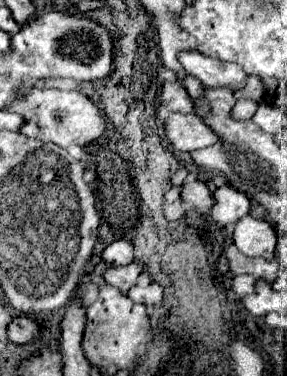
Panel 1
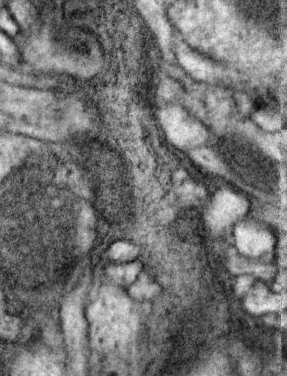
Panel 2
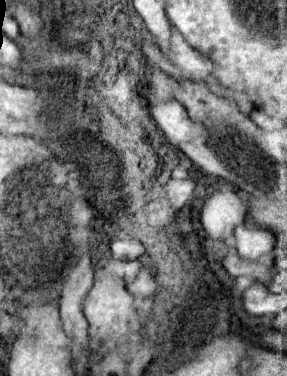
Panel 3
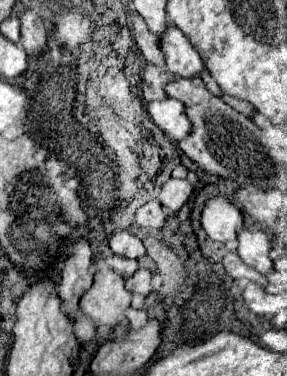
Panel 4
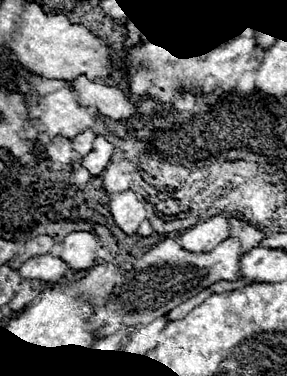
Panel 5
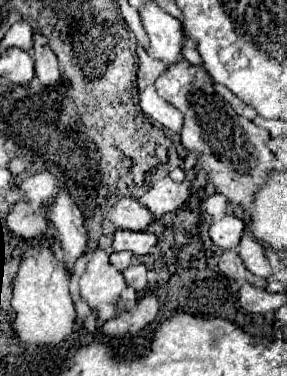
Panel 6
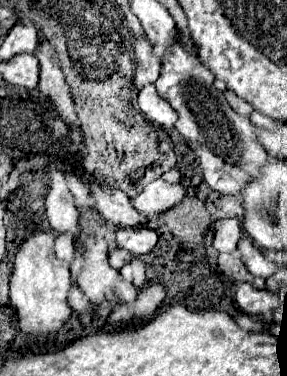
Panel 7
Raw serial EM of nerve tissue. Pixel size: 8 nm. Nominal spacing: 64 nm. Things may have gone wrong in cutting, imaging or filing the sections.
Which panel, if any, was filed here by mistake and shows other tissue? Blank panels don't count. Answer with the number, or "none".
none

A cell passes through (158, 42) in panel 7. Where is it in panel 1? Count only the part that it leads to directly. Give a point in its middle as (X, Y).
(211, 72)

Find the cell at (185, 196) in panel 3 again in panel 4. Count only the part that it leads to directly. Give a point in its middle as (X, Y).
(174, 195)

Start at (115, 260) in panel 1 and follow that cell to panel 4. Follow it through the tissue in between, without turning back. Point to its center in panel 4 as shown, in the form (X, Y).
(124, 244)

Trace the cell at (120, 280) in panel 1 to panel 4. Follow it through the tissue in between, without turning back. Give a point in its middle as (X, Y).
(127, 267)

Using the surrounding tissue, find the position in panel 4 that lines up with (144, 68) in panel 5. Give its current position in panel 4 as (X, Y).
(31, 231)

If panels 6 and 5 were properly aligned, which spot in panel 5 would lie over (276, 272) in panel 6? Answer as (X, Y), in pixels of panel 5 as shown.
(18, 282)

